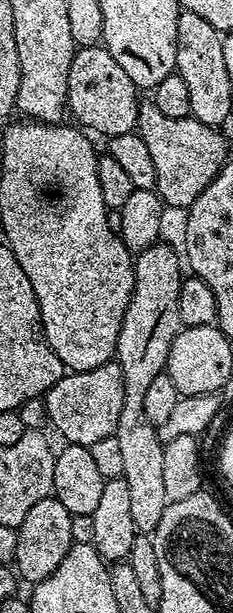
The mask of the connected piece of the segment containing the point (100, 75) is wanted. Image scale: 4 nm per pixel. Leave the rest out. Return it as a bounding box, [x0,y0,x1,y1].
[67,45,142,137]

